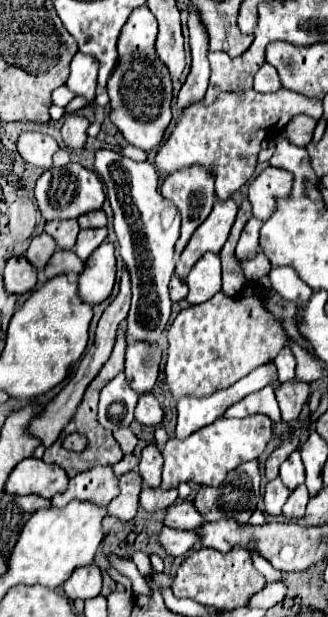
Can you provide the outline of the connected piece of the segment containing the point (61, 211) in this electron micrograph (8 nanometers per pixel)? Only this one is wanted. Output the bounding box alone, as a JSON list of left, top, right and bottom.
[36,164,104,220]

